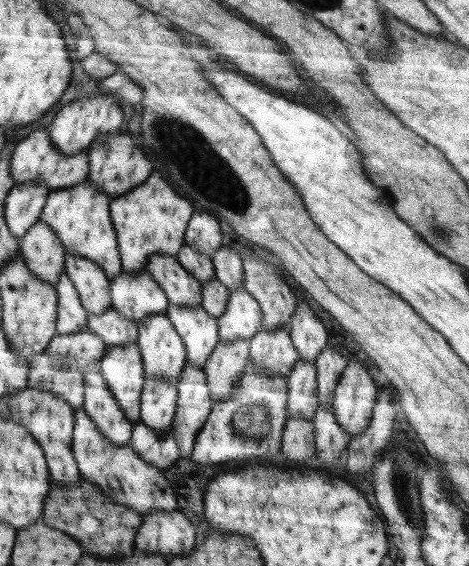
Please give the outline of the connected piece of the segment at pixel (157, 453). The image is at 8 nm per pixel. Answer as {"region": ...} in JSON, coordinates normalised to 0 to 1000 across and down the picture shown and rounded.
{"region":[[[292,742],[281,758],[277,783],[281,792],[313,816],[350,832],[384,807],[377,777],[367,769],[367,758],[341,769],[322,753]]]}

